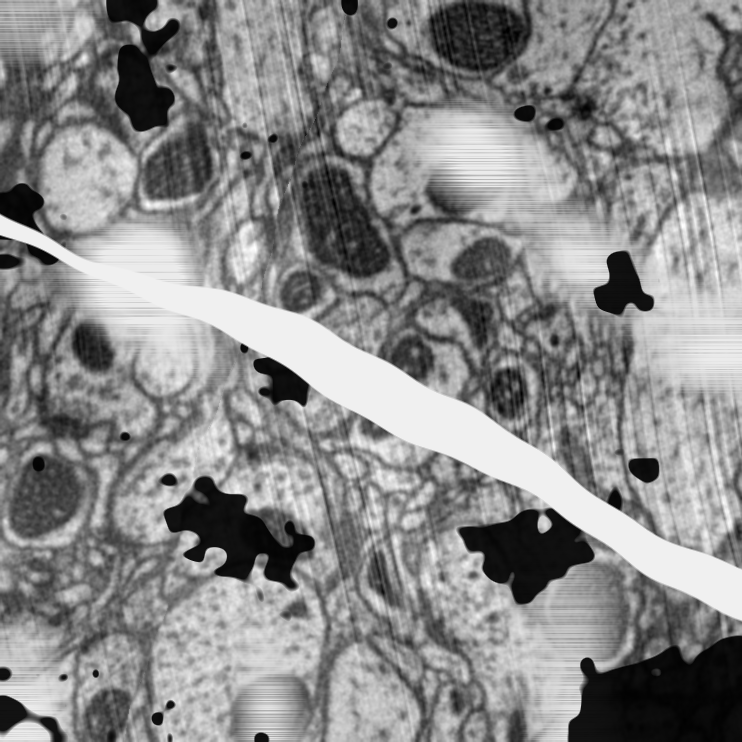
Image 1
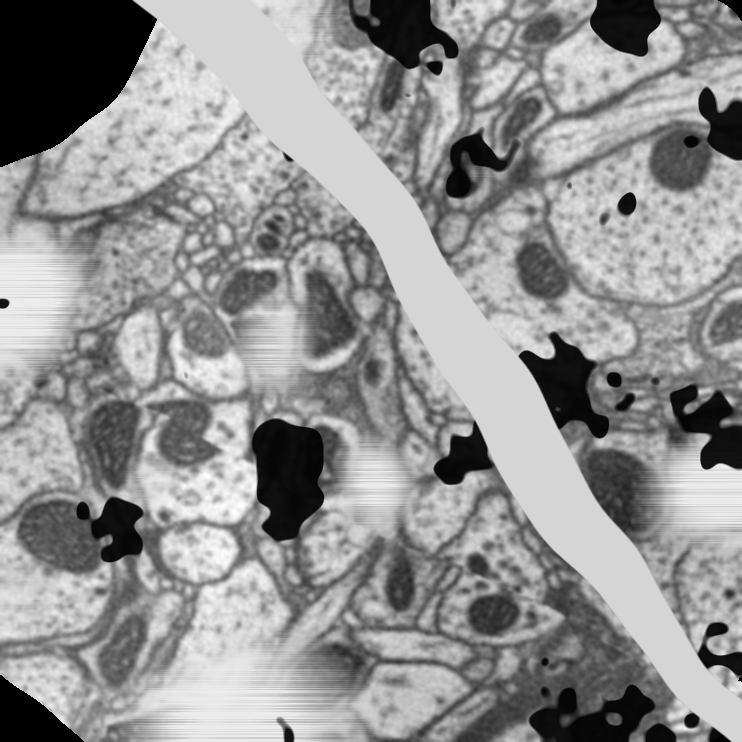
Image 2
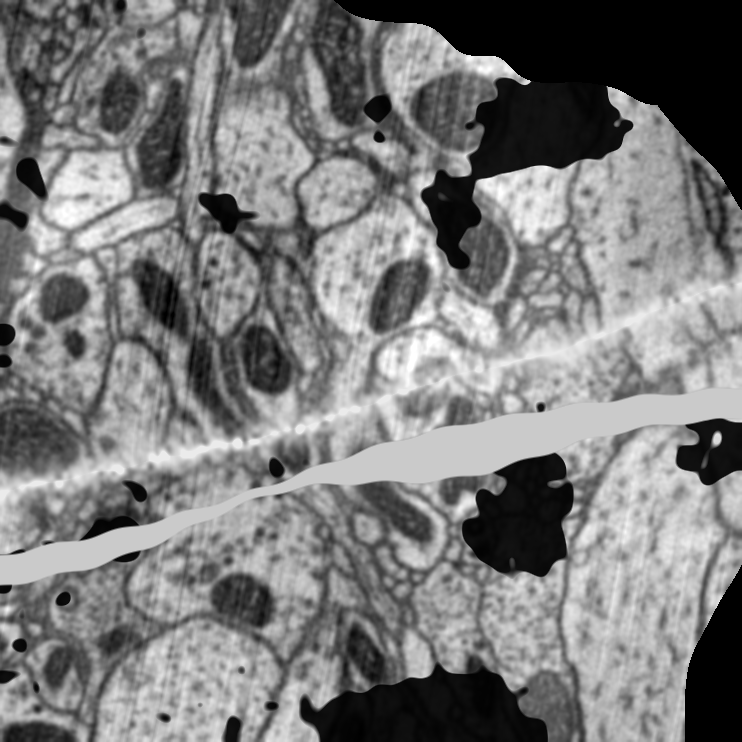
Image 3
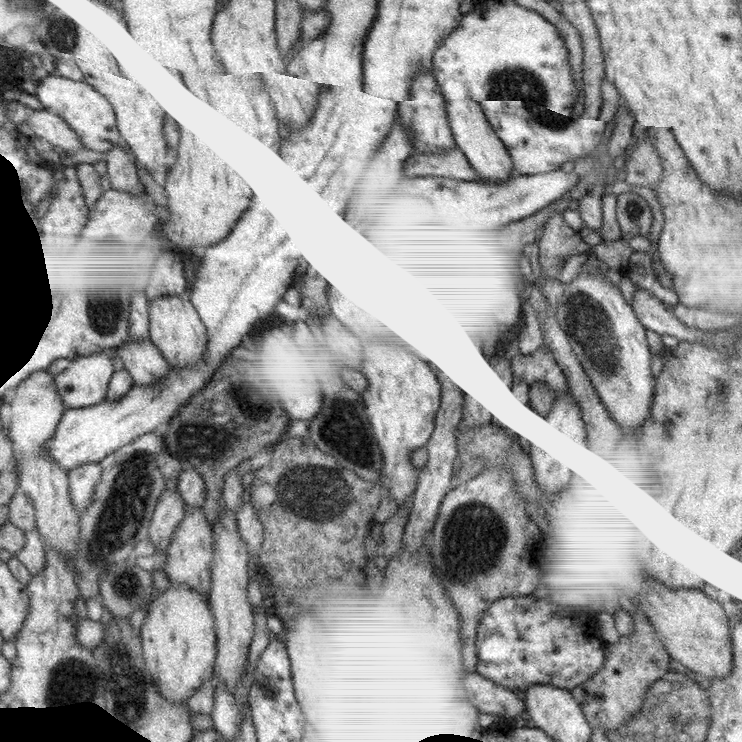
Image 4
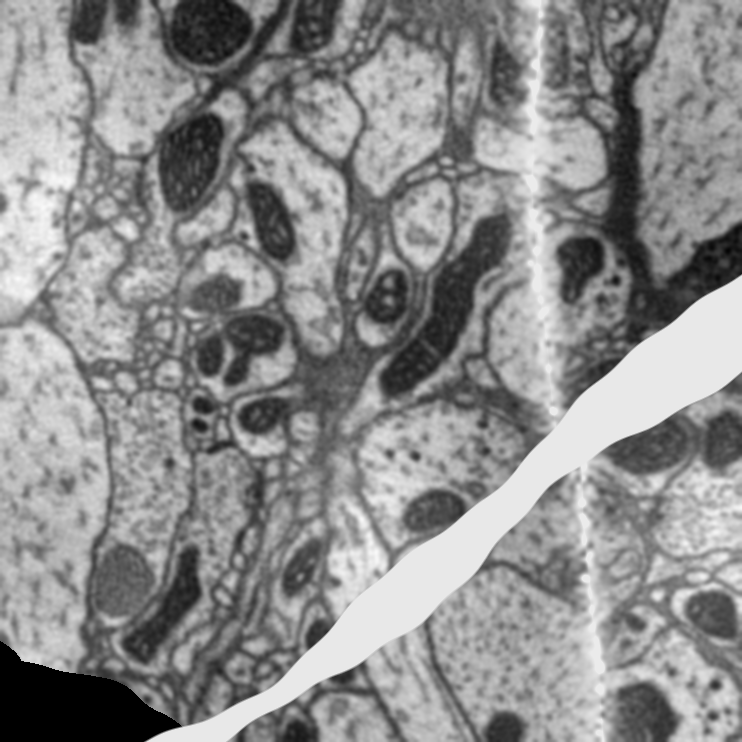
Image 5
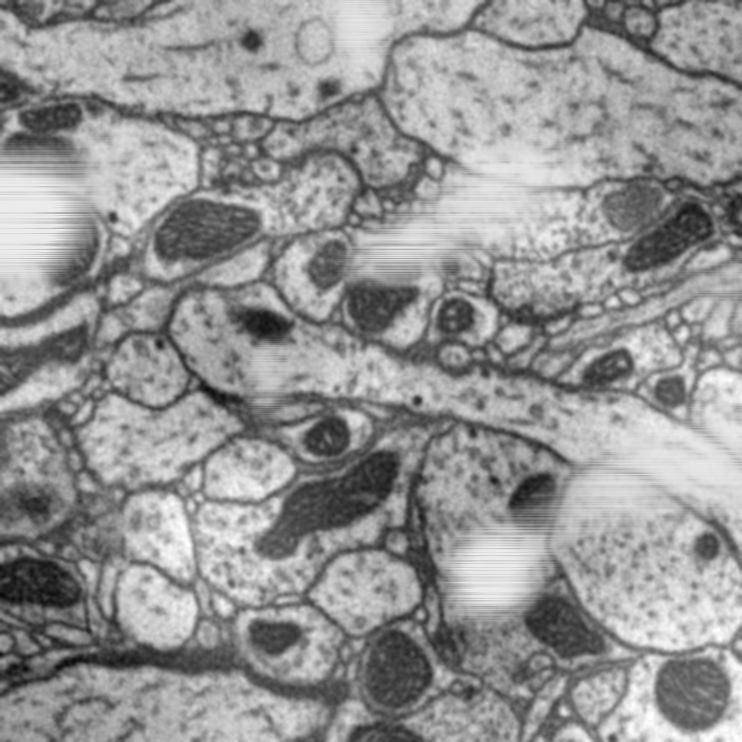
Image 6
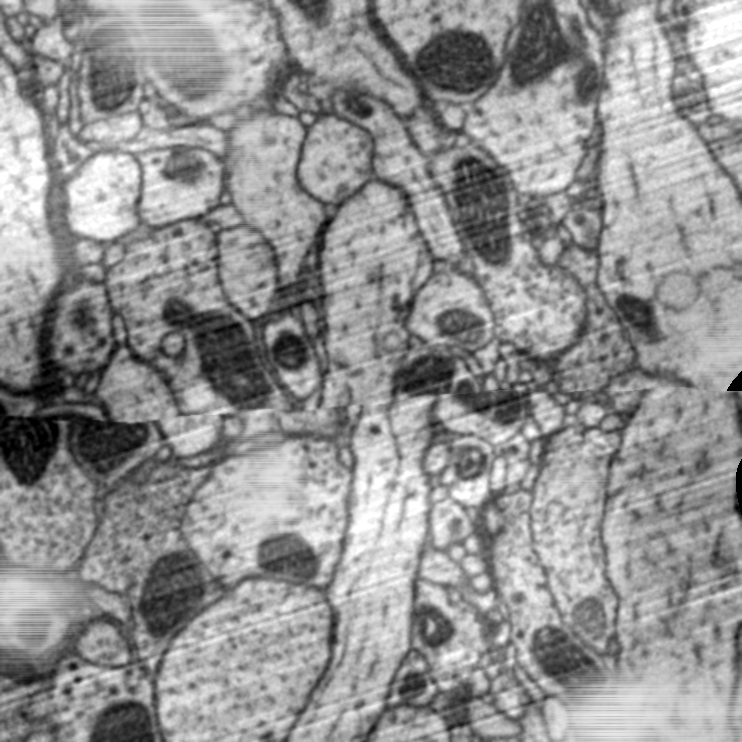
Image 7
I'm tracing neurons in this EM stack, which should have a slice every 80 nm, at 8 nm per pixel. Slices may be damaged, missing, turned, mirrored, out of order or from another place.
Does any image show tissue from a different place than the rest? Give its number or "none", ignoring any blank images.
4

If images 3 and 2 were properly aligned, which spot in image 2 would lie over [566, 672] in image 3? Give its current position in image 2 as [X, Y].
[325, 27]

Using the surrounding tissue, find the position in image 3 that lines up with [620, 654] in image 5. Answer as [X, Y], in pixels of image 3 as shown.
[68, 695]

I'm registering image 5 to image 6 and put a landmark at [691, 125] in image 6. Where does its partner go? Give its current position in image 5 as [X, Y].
[36, 630]

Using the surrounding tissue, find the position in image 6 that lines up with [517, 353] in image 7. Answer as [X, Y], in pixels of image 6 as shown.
[360, 209]

